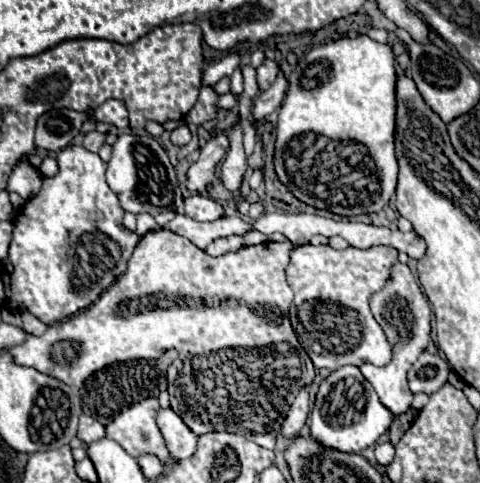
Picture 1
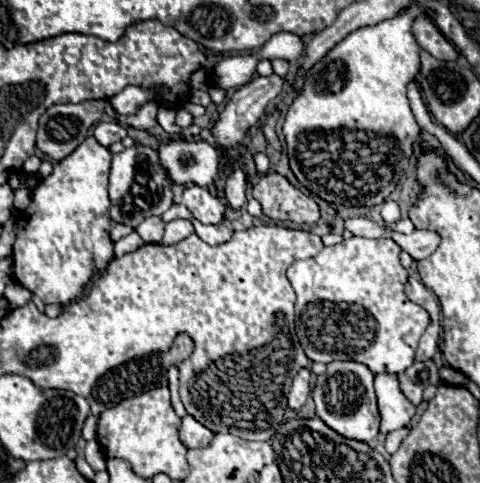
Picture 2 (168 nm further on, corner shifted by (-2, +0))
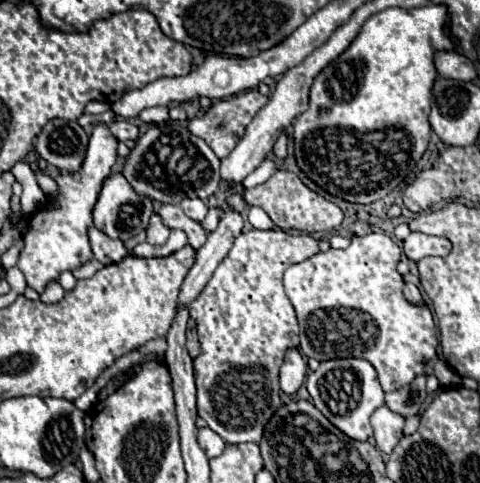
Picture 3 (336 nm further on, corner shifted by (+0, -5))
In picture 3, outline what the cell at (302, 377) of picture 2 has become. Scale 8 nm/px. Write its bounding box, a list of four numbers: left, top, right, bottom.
[280,347,308,395]

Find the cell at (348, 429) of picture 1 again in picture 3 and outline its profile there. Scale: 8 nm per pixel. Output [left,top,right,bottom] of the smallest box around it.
[306,357,384,441]

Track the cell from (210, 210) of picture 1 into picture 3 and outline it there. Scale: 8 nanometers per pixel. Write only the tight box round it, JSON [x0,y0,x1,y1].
[180,199,208,221]

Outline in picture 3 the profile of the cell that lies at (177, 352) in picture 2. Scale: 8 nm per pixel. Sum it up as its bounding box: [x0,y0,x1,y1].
[186,319,200,359]

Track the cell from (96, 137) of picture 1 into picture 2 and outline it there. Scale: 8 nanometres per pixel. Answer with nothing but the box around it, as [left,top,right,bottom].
[94,122,126,146]

